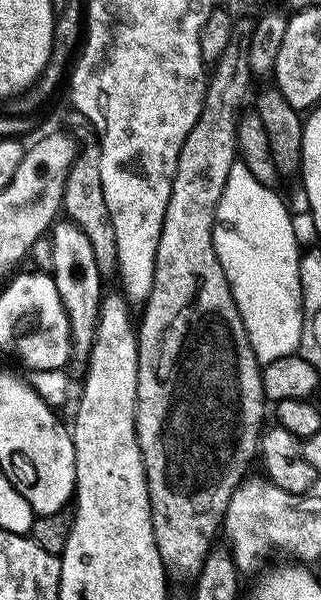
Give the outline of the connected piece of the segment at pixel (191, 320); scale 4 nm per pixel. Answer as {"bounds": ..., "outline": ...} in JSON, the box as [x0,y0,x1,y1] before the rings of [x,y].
{"bounds":[136,33,267,584],"outline":[[[237,33],[234,34],[233,40],[227,45],[227,49],[223,49],[223,53],[216,61],[212,64],[211,74],[208,76],[205,85],[205,100],[203,101],[203,109],[201,110],[201,116],[199,121],[195,121],[195,129],[191,129],[191,133],[187,133],[187,141],[183,145],[183,149],[179,153],[179,161],[177,162],[177,168],[175,169],[175,177],[173,178],[173,184],[171,185],[171,201],[167,201],[167,217],[163,217],[163,233],[159,233],[159,253],[155,253],[155,285],[151,285],[151,297],[143,304],[143,311],[145,311],[145,316],[141,319],[140,325],[136,328],[137,333],[137,360],[139,361],[139,373],[137,374],[137,440],[139,441],[139,449],[141,450],[141,456],[143,457],[143,465],[145,466],[145,480],[147,481],[147,489],[149,490],[149,500],[151,501],[151,525],[153,526],[153,531],[157,534],[155,537],[155,545],[159,549],[159,557],[163,561],[163,565],[168,569],[167,575],[170,580],[173,579],[177,583],[189,583],[192,584],[198,577],[199,573],[203,569],[203,561],[207,557],[209,548],[211,546],[211,540],[209,540],[209,535],[213,535],[222,530],[225,514],[227,513],[227,505],[231,501],[231,497],[235,493],[235,489],[240,483],[250,474],[249,462],[252,459],[256,460],[259,455],[259,440],[263,434],[263,428],[261,428],[261,422],[265,419],[265,406],[267,406],[267,400],[264,395],[263,385],[261,384],[261,371],[262,364],[257,362],[255,353],[251,349],[251,341],[247,337],[247,329],[243,325],[243,321],[239,317],[239,309],[235,305],[233,300],[233,294],[229,288],[229,282],[227,277],[223,273],[223,265],[219,265],[219,257],[215,253],[215,245],[213,244],[213,221],[217,214],[217,206],[219,205],[219,197],[223,193],[223,185],[227,181],[227,173],[231,173],[231,165],[238,158],[237,153],[237,143],[236,143],[236,131],[237,131],[237,121],[238,116],[242,114],[243,108],[245,106],[245,98],[249,95],[249,82],[255,79],[251,65],[247,65],[247,45],[249,44],[248,34]]]}

